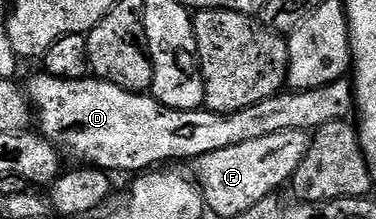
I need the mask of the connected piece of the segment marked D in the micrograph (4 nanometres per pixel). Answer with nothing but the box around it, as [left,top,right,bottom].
[26,73,357,173]

